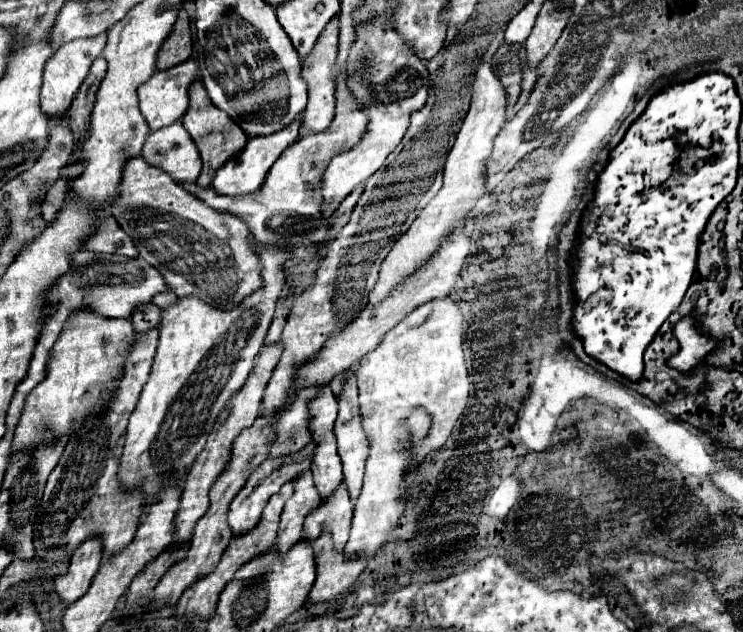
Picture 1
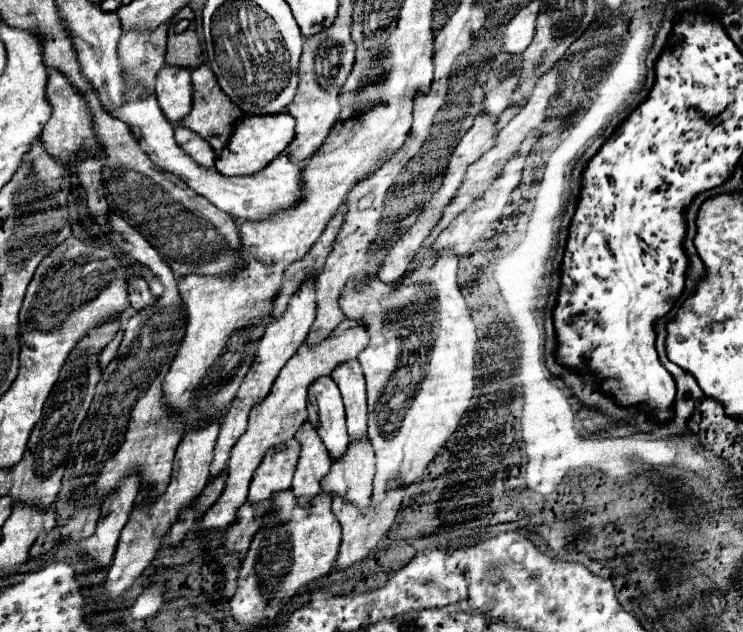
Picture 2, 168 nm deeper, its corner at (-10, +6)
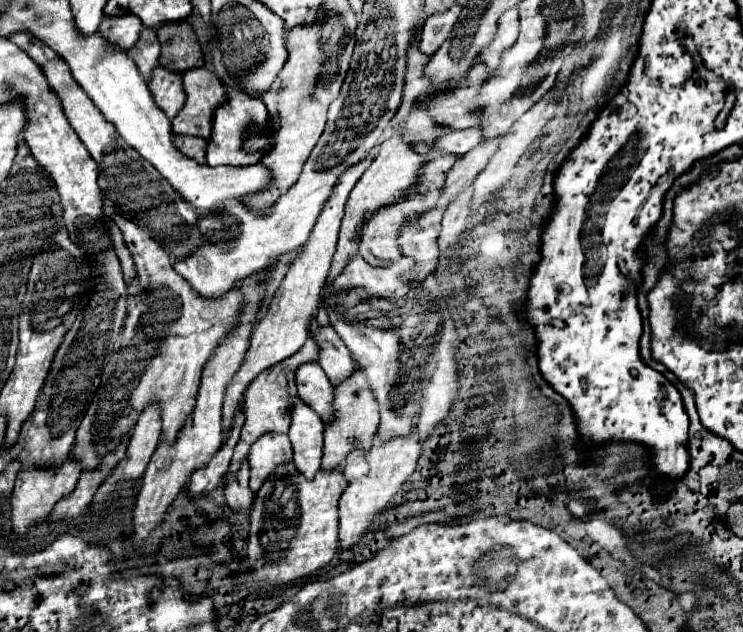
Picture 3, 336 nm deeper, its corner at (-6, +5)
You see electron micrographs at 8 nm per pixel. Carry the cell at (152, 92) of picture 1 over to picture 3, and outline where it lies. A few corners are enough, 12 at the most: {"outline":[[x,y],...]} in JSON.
{"outline":[[156,67],[148,81],[156,105],[172,119],[184,107],[182,73]]}

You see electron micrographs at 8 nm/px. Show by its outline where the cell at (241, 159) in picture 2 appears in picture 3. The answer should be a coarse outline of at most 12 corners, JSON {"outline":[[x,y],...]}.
{"outline":[[228,93],[214,113],[208,165],[254,165],[270,149],[246,137],[274,137],[260,99]]}

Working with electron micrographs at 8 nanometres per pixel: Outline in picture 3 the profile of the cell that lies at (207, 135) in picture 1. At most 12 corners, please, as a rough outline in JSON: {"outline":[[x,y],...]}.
{"outline":[[204,67],[182,81],[186,105],[172,119],[180,135],[210,139],[214,111],[226,101]]}

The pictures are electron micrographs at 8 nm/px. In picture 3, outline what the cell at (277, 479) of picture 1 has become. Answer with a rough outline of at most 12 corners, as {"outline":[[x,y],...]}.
{"outline":[[268,433],[248,455],[256,493],[276,467],[292,461],[286,435]]}

